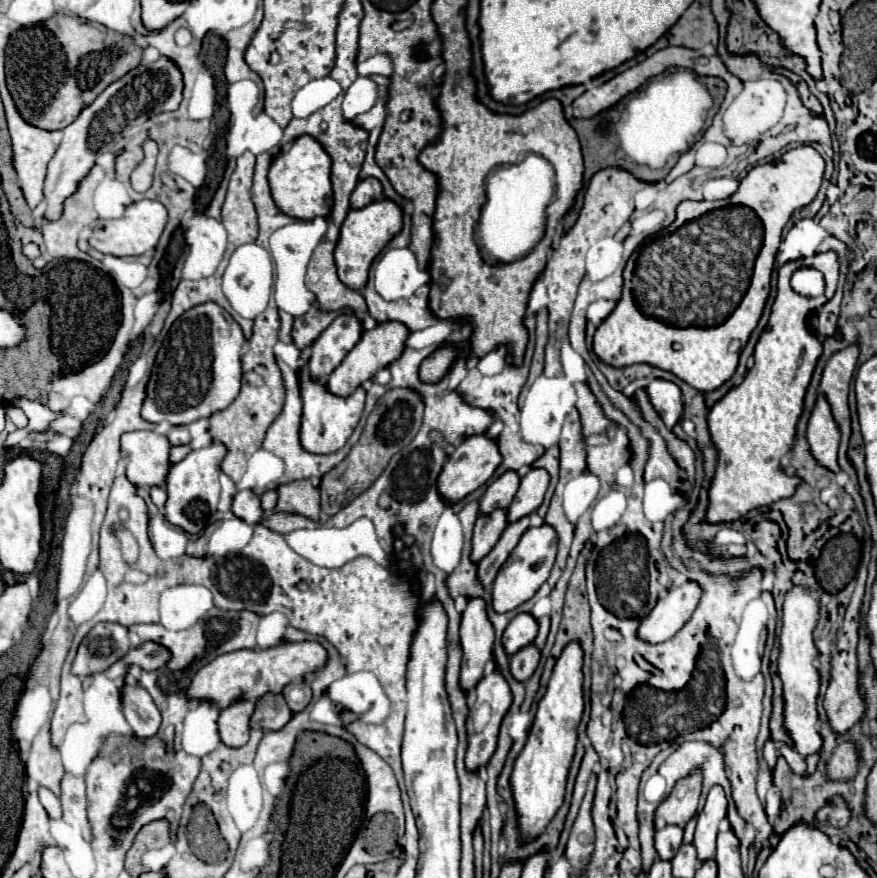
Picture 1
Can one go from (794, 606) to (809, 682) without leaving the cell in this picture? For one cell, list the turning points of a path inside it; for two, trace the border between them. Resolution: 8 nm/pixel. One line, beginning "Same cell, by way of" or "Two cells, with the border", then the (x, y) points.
Same cell, by way of (794, 644)

